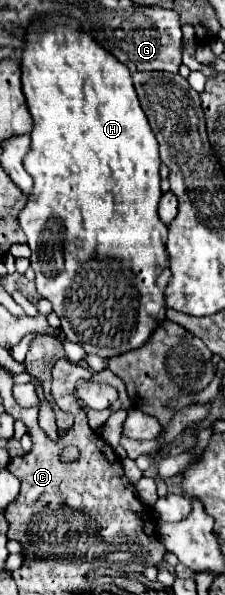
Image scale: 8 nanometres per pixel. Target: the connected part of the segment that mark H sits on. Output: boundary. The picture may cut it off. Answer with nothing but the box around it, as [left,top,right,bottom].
[18,21,172,359]

